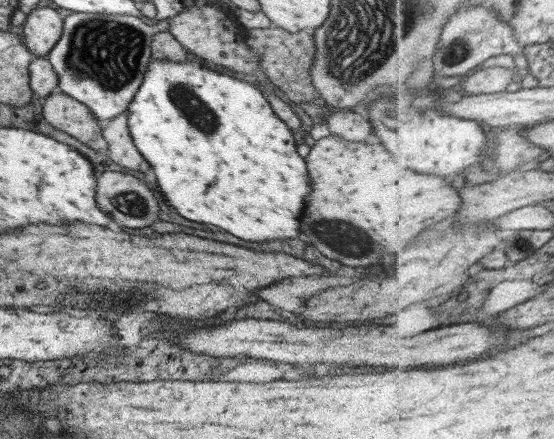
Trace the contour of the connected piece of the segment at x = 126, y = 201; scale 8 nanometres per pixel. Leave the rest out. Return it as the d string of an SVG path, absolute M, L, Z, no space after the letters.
M104 171L101 177L97 177L97 205L101 205L101 211L105 209L105 213L113 215L113 221L119 225L125 221L125 225L133 229L153 225L159 219L159 203L153 191L141 179L127 173Z

